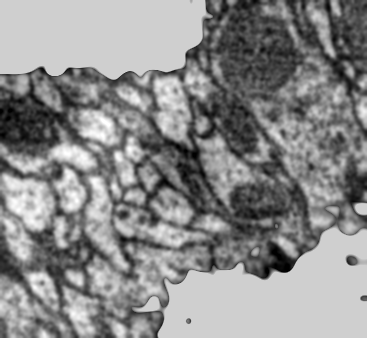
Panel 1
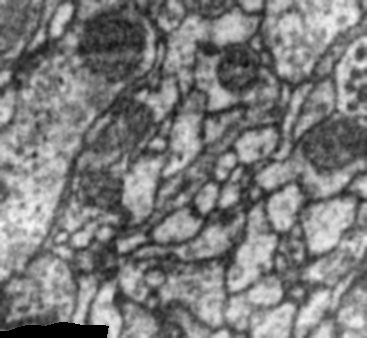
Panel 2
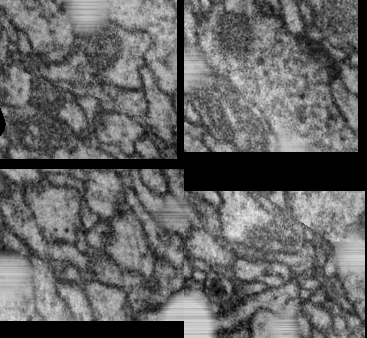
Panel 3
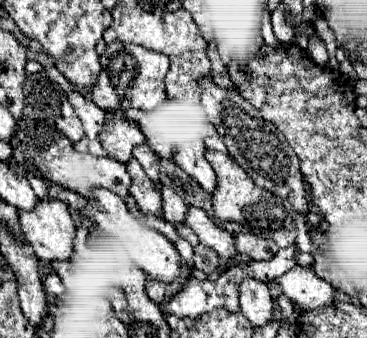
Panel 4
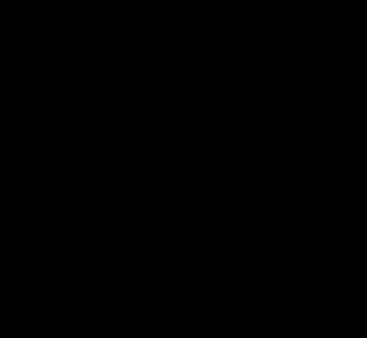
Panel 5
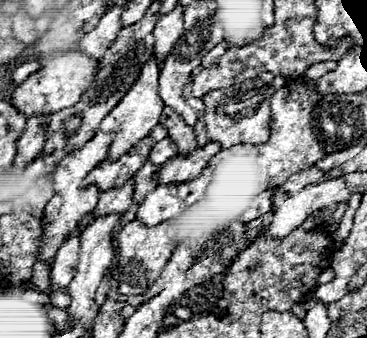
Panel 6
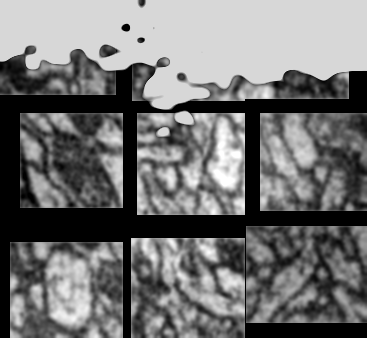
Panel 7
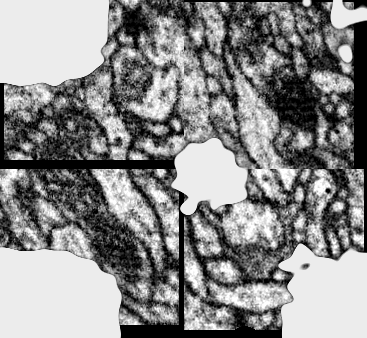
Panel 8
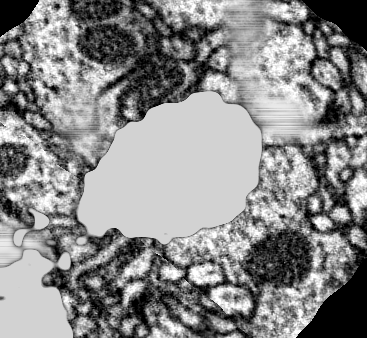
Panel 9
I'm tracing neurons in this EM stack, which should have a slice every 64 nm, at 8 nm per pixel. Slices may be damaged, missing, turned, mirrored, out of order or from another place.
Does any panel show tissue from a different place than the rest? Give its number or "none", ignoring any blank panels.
9

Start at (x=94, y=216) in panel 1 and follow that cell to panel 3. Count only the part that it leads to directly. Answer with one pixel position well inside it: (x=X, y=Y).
(x=126, y=246)

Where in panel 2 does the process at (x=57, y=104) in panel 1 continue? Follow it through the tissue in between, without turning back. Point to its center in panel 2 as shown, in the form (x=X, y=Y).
(x=315, y=107)

